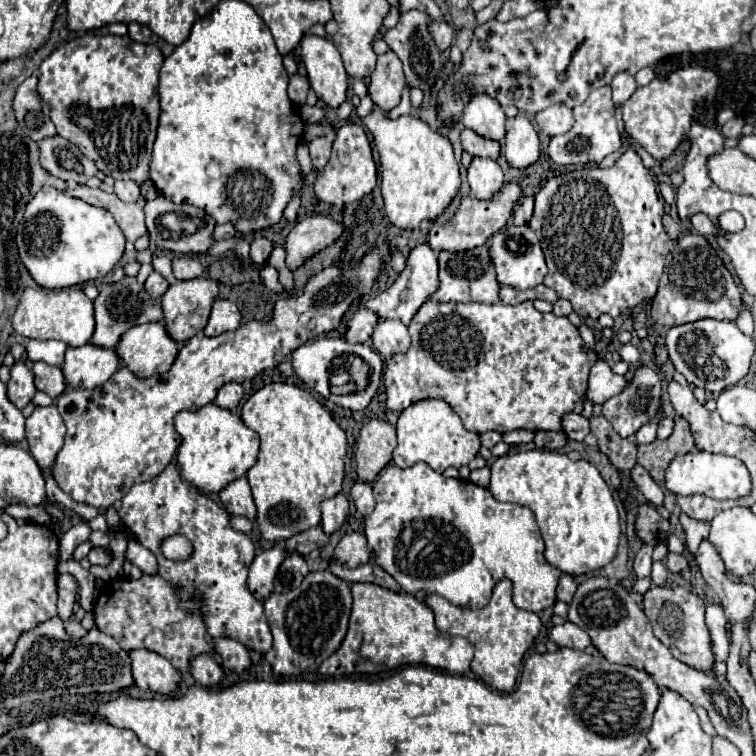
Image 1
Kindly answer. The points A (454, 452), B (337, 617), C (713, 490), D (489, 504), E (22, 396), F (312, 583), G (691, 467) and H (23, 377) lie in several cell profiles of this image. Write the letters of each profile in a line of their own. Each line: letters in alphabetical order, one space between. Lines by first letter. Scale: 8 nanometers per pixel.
A
B F
C G
D
E H

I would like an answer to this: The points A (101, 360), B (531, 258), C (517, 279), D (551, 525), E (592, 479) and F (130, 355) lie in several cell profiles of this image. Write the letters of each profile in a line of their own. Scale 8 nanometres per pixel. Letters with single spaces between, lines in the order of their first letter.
A
B C
D E
F

